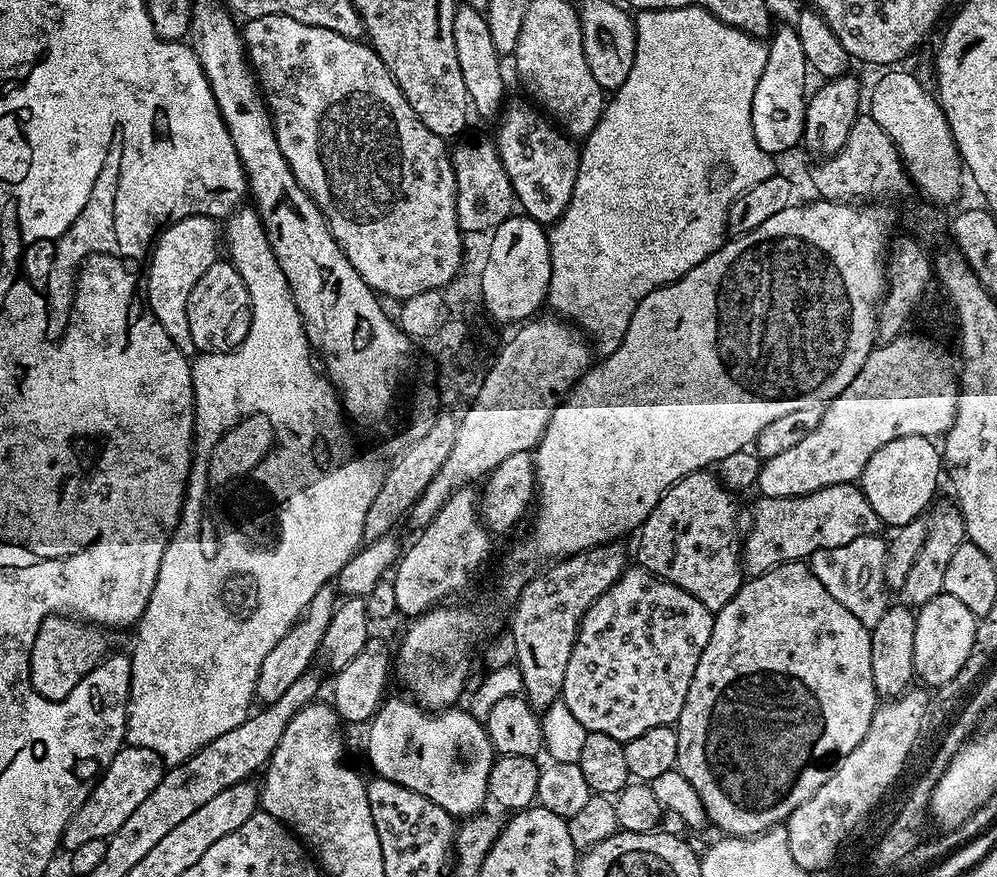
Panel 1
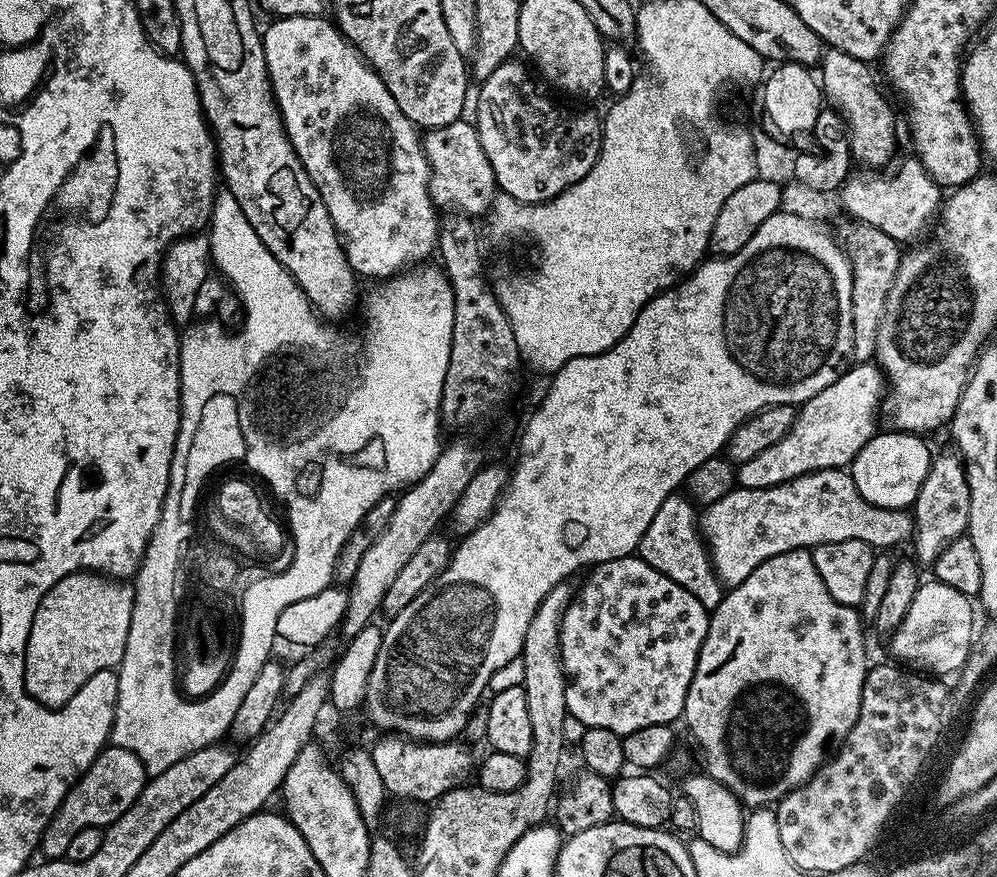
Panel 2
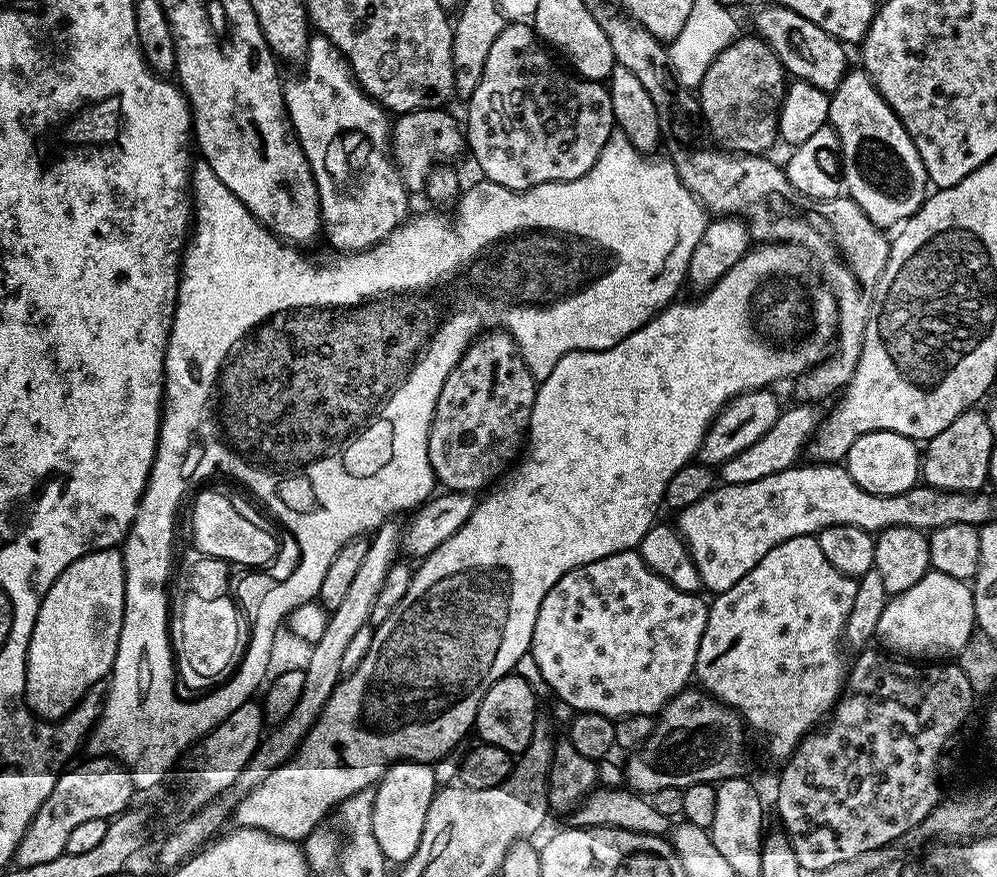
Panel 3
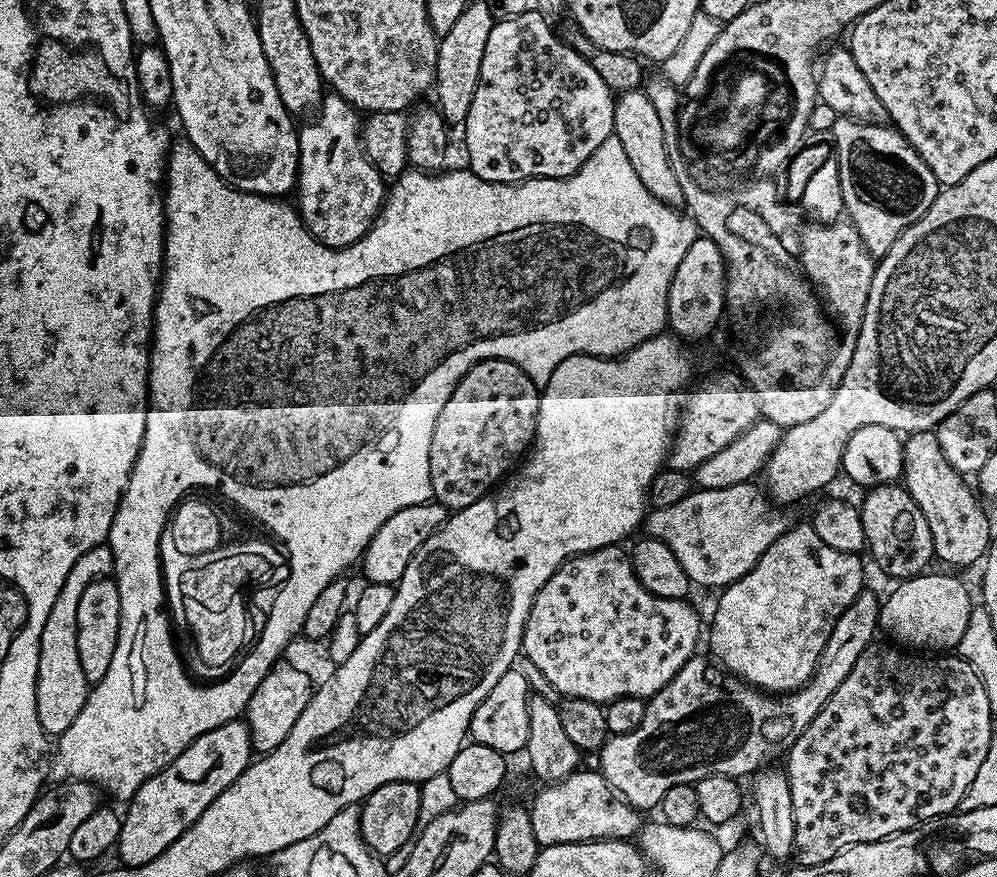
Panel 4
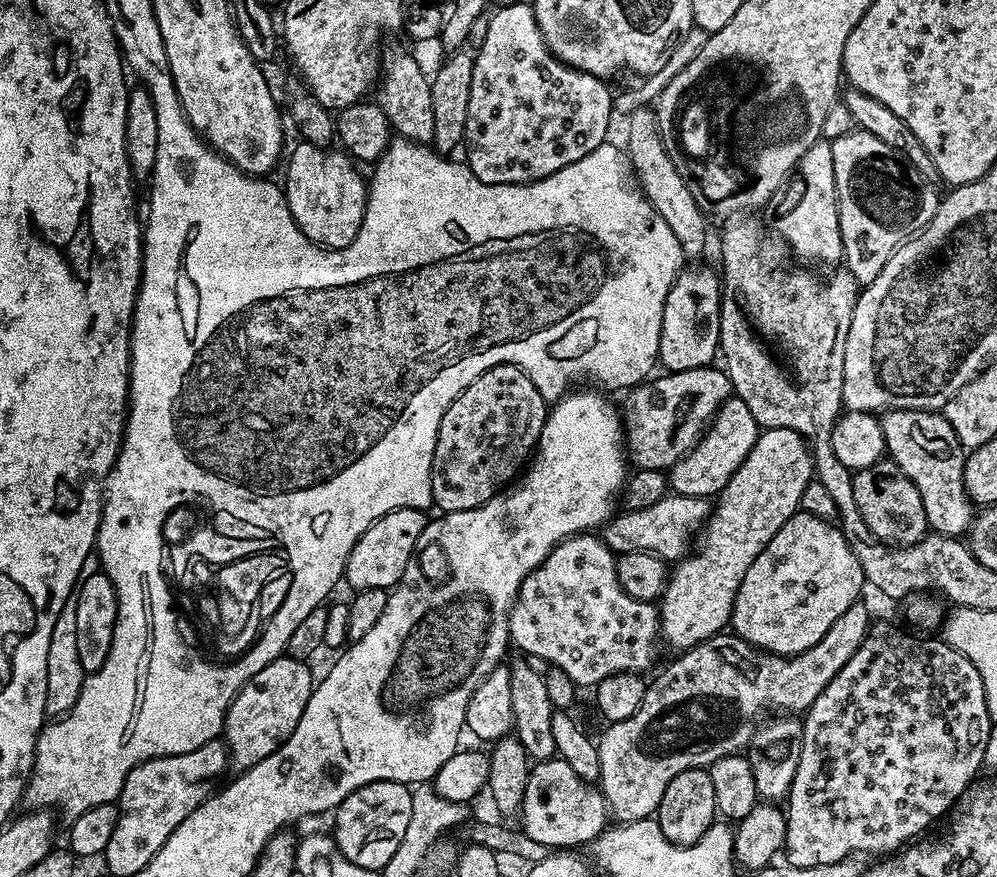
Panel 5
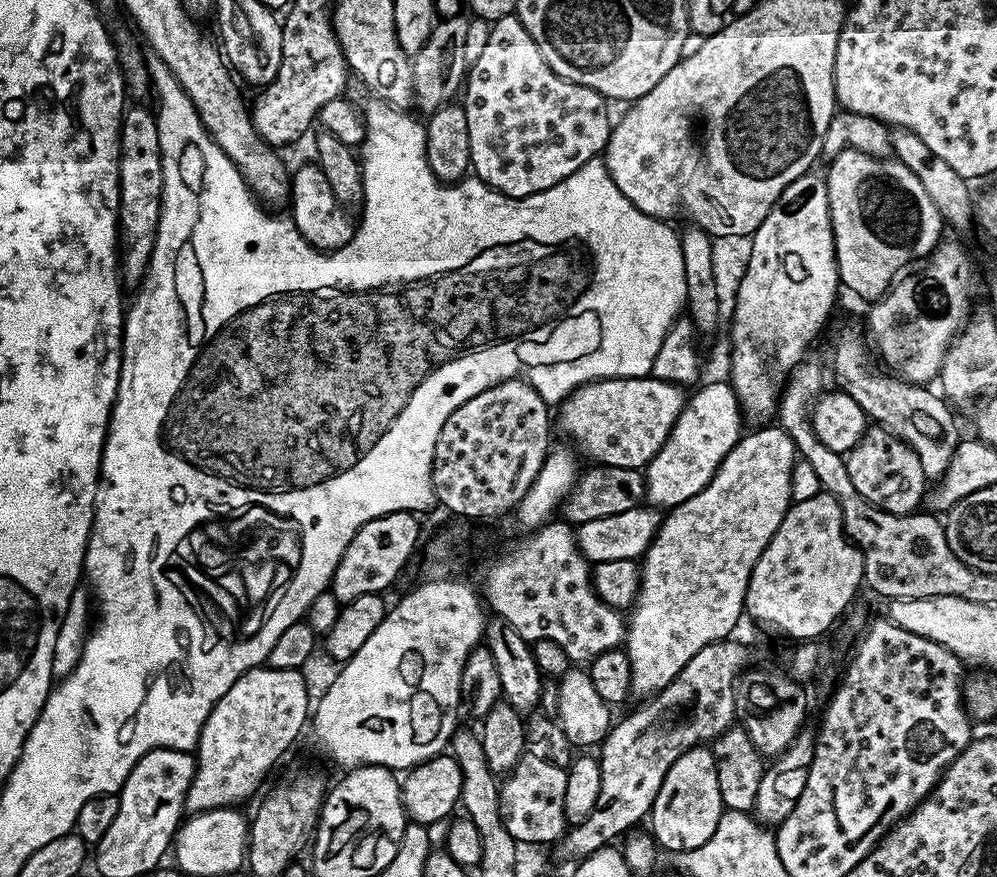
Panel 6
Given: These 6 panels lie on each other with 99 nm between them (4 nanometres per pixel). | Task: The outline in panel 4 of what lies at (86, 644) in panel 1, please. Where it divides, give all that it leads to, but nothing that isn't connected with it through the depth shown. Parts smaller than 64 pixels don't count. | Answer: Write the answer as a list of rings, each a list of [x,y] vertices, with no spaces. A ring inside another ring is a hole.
[[[99,544],[94,549],[86,551],[74,562],[73,569],[67,574],[66,582],[55,599],[53,609],[47,615],[39,642],[39,677],[36,680],[35,702],[39,724],[49,736],[64,733],[85,705],[90,685],[84,678],[78,657],[76,610],[86,586],[98,578],[109,577],[113,570],[113,552],[108,545]]]

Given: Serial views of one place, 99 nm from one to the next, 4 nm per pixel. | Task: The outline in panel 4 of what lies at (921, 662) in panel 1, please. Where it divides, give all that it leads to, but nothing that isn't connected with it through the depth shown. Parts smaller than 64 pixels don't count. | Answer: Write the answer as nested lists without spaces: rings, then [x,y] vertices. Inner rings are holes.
[[[921,573],[908,580],[901,581],[895,585],[896,589],[887,597],[883,597],[880,606],[879,627],[884,628],[893,636],[893,641],[902,640],[910,645],[909,647],[922,646],[924,650],[942,652],[959,647],[962,635],[966,632],[966,625],[969,621],[969,614],[972,609],[972,602],[967,588],[954,576],[948,574]]]

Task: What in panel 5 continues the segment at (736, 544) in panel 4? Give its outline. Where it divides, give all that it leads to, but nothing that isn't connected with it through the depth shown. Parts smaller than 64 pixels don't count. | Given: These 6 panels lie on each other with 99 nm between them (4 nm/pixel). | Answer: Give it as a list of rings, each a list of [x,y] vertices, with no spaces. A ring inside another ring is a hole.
[[[669,494],[654,502],[654,506],[646,506],[642,510],[624,510],[613,515],[603,525],[602,539],[608,549],[617,554],[642,550],[653,552],[665,562],[679,562],[689,555],[709,515],[710,504],[705,497]]]

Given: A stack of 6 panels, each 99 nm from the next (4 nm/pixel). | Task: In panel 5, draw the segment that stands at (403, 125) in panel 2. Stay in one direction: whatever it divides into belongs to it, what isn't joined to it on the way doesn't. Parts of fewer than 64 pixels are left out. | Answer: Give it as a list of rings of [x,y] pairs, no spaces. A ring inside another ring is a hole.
[[[307,142],[287,157],[288,173],[282,187],[288,197],[290,214],[310,243],[326,249],[345,248],[354,242],[362,226],[368,201],[368,184],[360,177],[357,165],[347,151],[316,148]]]

